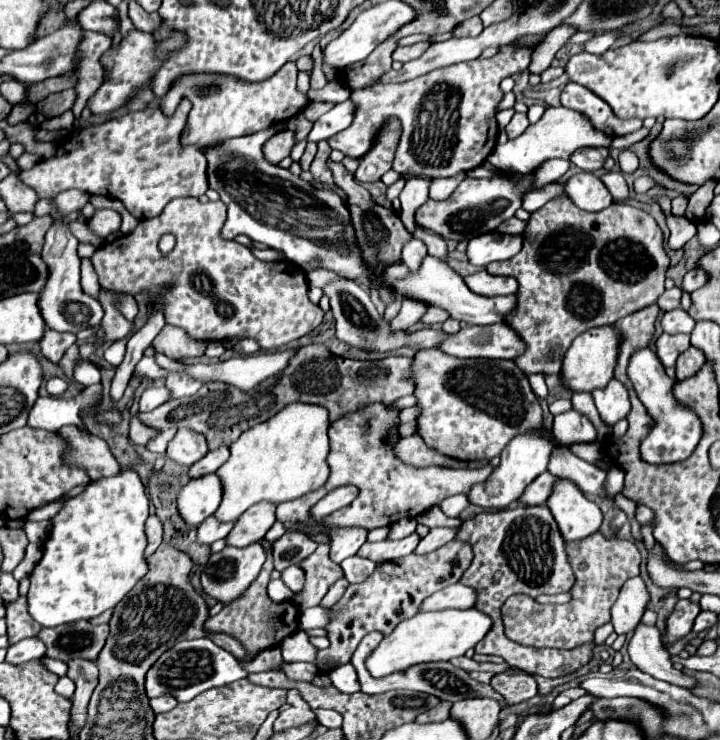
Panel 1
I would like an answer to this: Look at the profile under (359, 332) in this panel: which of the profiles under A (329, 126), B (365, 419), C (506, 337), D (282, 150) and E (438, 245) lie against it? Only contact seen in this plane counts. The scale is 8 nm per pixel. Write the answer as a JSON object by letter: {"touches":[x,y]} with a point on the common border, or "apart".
{"A":"apart","B":"apart","C":{"touches":[444,341]},"D":"apart","E":"apart"}

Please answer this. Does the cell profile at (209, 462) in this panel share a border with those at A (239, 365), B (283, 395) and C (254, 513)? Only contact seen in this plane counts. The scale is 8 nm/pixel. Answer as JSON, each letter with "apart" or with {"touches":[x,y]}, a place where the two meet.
{"A":"apart","B":{"touches":[219,447]},"C":"apart"}

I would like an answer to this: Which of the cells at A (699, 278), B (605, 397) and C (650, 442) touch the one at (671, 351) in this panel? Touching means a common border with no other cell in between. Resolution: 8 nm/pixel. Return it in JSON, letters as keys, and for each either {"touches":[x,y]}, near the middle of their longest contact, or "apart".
{"A":"apart","B":"apart","C":{"touches":[660,360]}}

